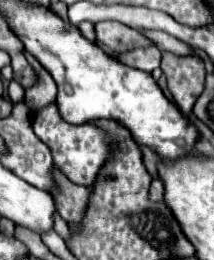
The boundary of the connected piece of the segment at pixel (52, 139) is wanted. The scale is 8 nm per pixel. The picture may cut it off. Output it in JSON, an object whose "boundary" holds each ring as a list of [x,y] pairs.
{"boundary":[[[50,103],[32,113],[32,129],[52,149],[52,155],[56,157],[54,161],[64,171],[64,175],[72,183],[78,183],[78,185],[92,187],[92,183],[96,183],[96,177],[98,177],[100,169],[104,167],[104,163],[108,163],[112,159],[112,155],[118,151],[114,147],[112,137],[106,133],[106,129],[92,125],[92,123],[86,123],[86,125],[66,123],[60,117],[56,103]]]}

